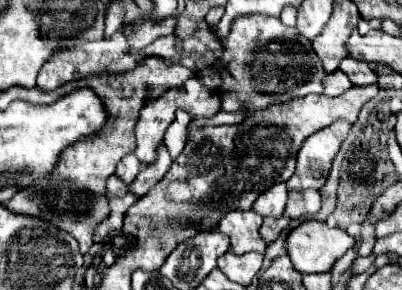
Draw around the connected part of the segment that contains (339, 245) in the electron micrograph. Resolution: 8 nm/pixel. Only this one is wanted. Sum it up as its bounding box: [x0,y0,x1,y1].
[286,221,356,273]

